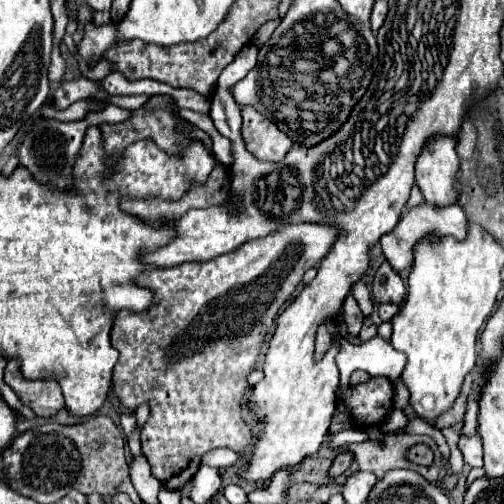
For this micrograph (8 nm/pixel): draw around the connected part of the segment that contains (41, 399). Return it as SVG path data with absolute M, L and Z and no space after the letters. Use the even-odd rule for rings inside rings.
M8 360L4 370L4 382L18 394L18 398L34 410L36 416L52 416L62 404L62 390L56 380L26 380L20 372L18 360Z

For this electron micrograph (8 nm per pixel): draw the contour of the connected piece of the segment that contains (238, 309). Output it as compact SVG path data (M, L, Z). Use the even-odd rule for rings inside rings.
M298 222L280 226L268 236L248 240L214 260L186 262L172 268L150 268L136 276L134 282L138 286L154 292L154 304L146 312L118 310L114 316L110 342L120 356L112 373L112 390L122 404L126 398L126 406L150 404L152 412L142 428L142 454L164 488L184 488L208 450L230 448L234 452L244 452L254 444L250 428L244 424L240 412L242 398L246 390L250 390L246 376L254 370L266 332L272 328L278 310L292 296L304 272L328 254L336 236L338 228L332 224ZM194 320L196 334L188 334Z

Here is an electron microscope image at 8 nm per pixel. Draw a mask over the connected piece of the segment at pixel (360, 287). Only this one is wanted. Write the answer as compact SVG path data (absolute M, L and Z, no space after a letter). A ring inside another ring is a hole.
M362 280L354 282L352 294L354 294L354 298L356 298L362 314L372 314L372 298L370 298L370 292L368 292L368 288L366 288L366 284Z

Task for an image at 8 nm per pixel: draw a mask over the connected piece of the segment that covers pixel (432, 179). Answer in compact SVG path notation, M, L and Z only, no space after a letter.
M434 136L416 160L416 184L428 204L446 206L456 202L454 180L460 158L456 156L454 146L454 136Z

